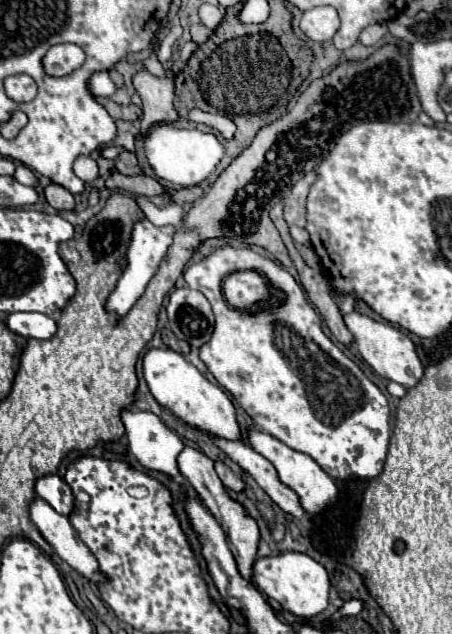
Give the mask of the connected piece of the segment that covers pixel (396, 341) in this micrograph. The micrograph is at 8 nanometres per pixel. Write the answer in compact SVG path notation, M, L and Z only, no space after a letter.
M355 310L351 314L345 314L343 320L345 320L347 330L355 338L355 346L357 346L359 354L365 358L365 362L379 376L383 376L387 380L393 380L393 382L399 382L405 388L413 388L413 384L417 384L417 380L423 376L423 368L421 368L421 362L419 362L419 356L415 352L413 342L401 330L397 330L397 328L393 328L389 324L375 322L373 318L363 316L363 314L355 312Z

